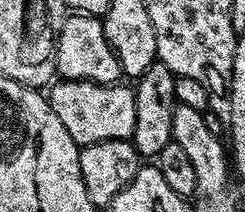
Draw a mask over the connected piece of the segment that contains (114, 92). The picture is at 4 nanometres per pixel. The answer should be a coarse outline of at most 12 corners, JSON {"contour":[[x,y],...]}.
{"contour":[[55,81],[54,114],[80,147],[131,139],[135,91]]}

